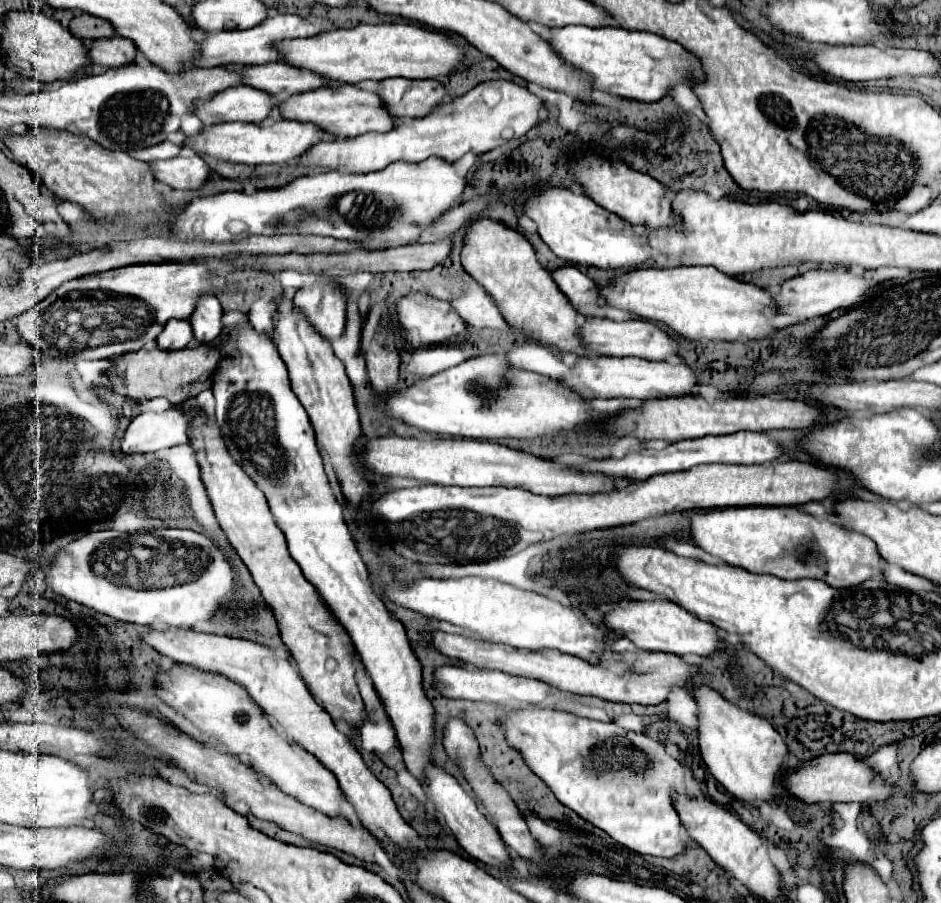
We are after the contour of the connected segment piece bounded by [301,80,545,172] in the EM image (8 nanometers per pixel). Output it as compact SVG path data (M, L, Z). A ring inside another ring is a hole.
M491 80L475 86L465 96L453 98L449 104L441 104L433 116L425 118L405 118L391 132L371 132L349 140L333 140L309 148L309 156L301 164L321 166L331 170L349 170L349 172L371 172L381 170L393 162L421 162L429 156L439 156L443 160L455 162L467 152L485 154L493 148L499 148L511 140L523 140L533 132L545 118L543 100L529 92L525 86L519 86L509 80Z

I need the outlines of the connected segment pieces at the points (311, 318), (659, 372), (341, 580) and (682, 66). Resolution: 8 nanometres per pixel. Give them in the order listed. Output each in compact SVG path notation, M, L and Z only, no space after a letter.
M329 278L315 282L311 288L301 288L295 294L295 308L299 308L307 322L329 342L341 338L345 328L345 294Z
M577 358L575 366L563 378L569 388L577 390L585 386L595 392L599 398L677 398L695 394L697 374L685 362L671 364L671 362L649 362L643 358Z
M249 322L239 324L227 342L221 344L221 350L225 360L215 372L213 394L217 402L217 424L227 450L265 494L287 538L291 558L301 566L305 578L319 590L349 632L393 722L405 766L425 786L425 766L433 762L435 708L423 688L421 662L409 644L403 624L387 610L373 588L369 570L343 520L343 508L323 470L309 416L291 390L285 362L273 342Z
M565 26L553 28L549 44L561 54L561 58L587 72L595 80L595 88L639 102L657 102L665 98L677 84L697 86L705 82L701 60L687 52L681 44L649 32L631 32L625 28L589 28L589 26Z

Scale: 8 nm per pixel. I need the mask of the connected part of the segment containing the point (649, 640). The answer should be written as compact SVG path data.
M641 600L631 604L615 604L613 610L605 616L605 624L617 636L629 638L639 650L647 652L667 652L667 654L697 654L697 656L713 656L719 652L723 638L711 622L703 622L679 604L661 602L661 600Z

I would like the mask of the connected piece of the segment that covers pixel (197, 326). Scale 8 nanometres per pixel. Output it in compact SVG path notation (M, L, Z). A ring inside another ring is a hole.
M203 296L199 300L193 316L189 318L195 340L199 344L215 342L219 338L219 334L223 332L221 318L223 318L223 308L221 308L219 300L215 296Z

